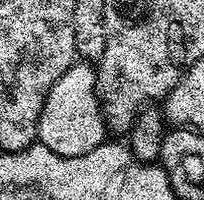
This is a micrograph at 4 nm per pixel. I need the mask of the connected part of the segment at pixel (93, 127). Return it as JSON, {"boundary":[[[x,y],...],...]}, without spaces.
{"boundary":[[[76,62],[52,86],[42,107],[38,123],[37,143],[48,146],[61,156],[76,158],[107,143],[108,129],[102,117],[102,102],[98,99],[98,78],[95,69],[86,62]]]}

